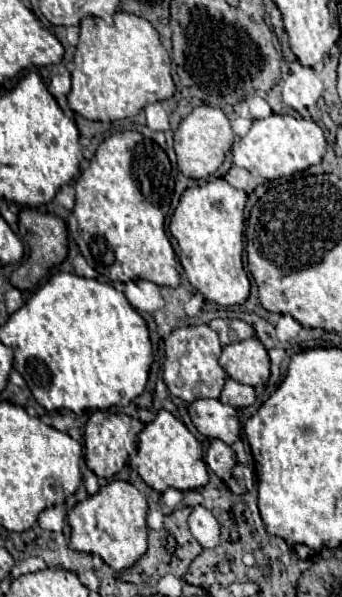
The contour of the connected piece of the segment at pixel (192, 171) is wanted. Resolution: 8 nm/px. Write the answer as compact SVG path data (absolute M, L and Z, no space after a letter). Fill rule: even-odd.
M210 105L196 107L188 117L182 119L178 131L174 133L174 151L177 157L178 169L192 179L208 179L218 171L226 153L232 147L232 129L222 113L222 109L210 109Z

